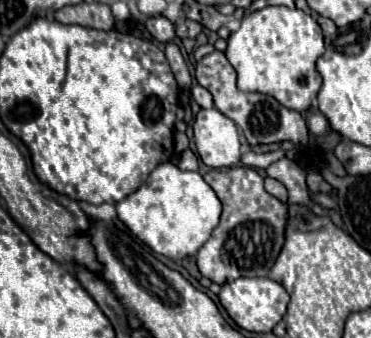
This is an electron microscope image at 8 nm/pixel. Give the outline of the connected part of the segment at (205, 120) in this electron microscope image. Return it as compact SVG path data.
M201 109L193 123L195 147L209 167L233 167L241 159L241 141L235 123L221 111Z

